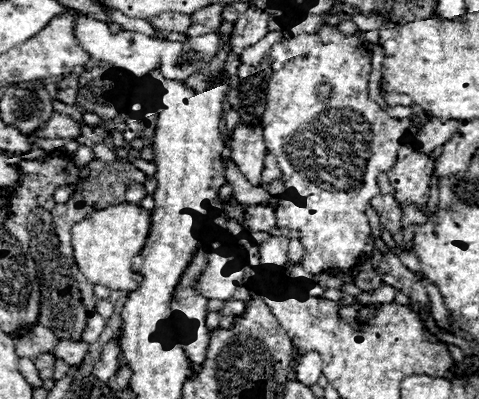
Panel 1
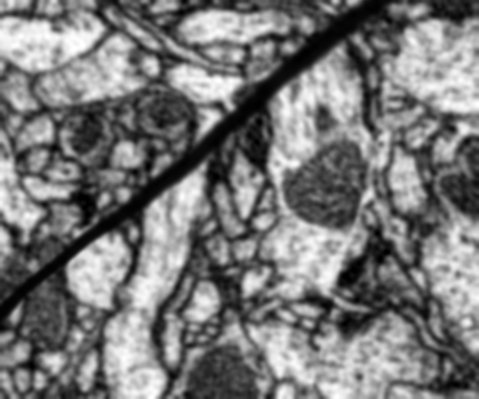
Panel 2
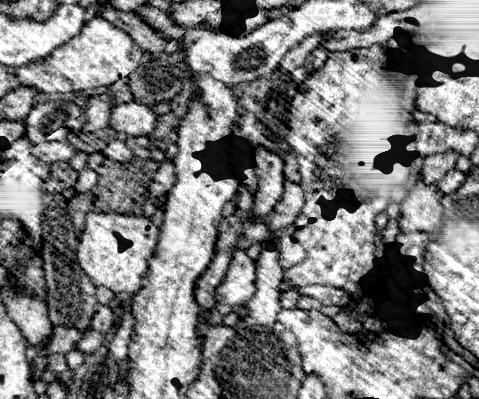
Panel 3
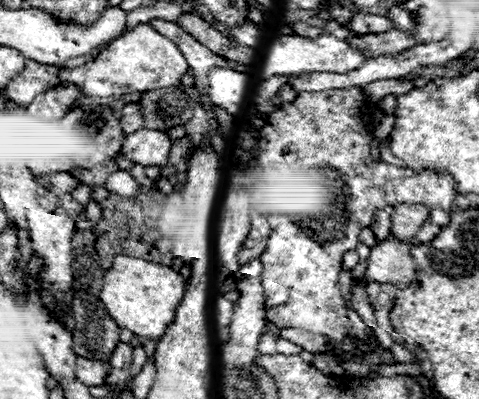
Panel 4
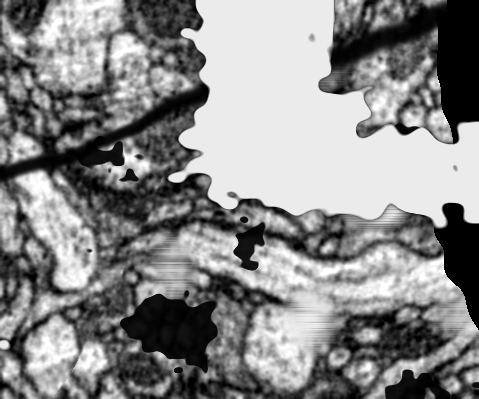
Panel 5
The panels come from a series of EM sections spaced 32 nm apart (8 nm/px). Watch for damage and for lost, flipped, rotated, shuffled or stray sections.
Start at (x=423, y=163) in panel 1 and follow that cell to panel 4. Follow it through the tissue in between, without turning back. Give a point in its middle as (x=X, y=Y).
(x=390, y=265)

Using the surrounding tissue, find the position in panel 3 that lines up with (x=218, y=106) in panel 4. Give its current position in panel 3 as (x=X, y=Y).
(x=202, y=75)

